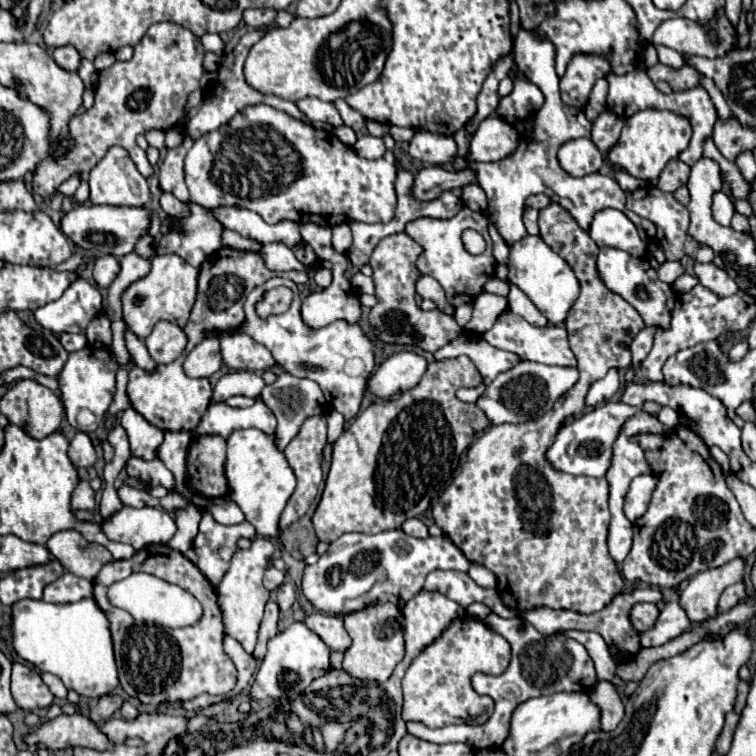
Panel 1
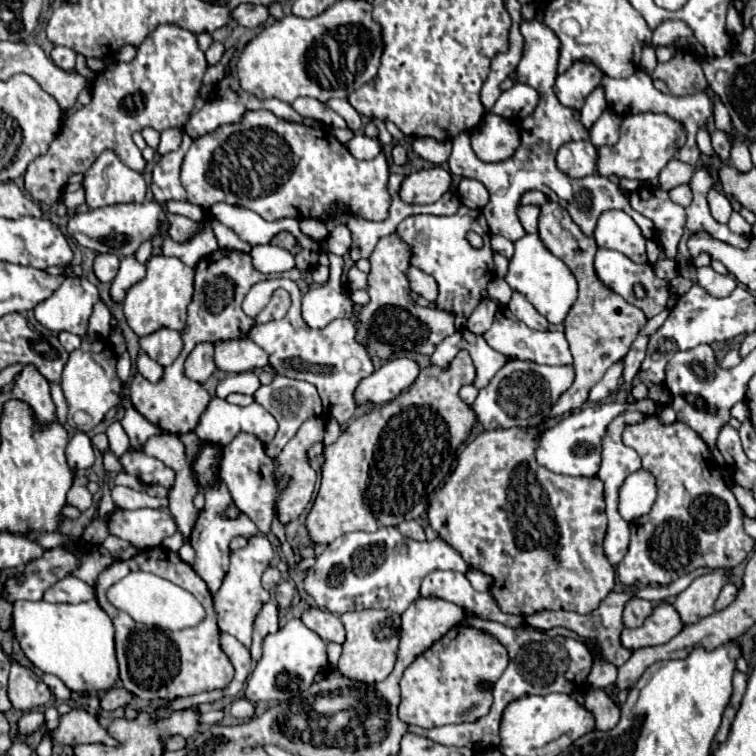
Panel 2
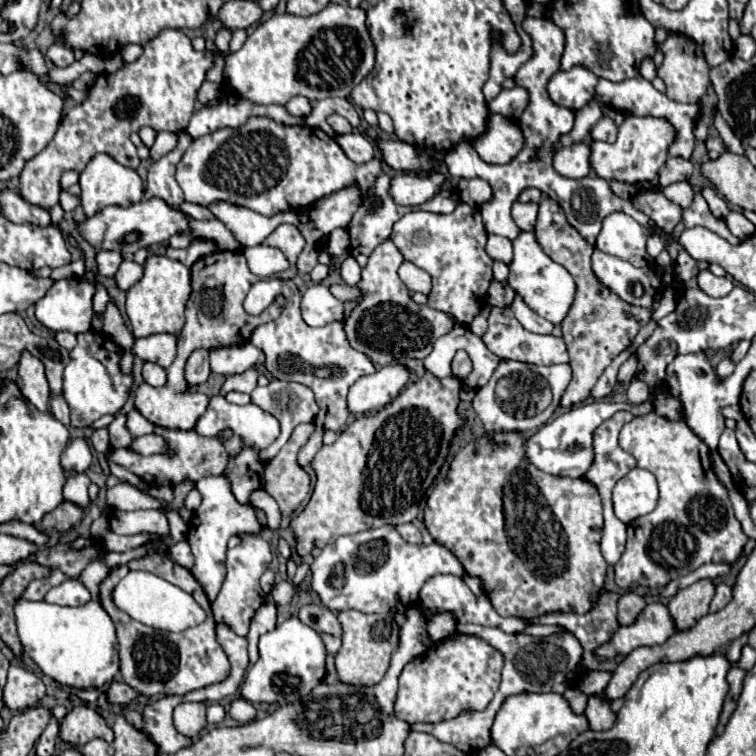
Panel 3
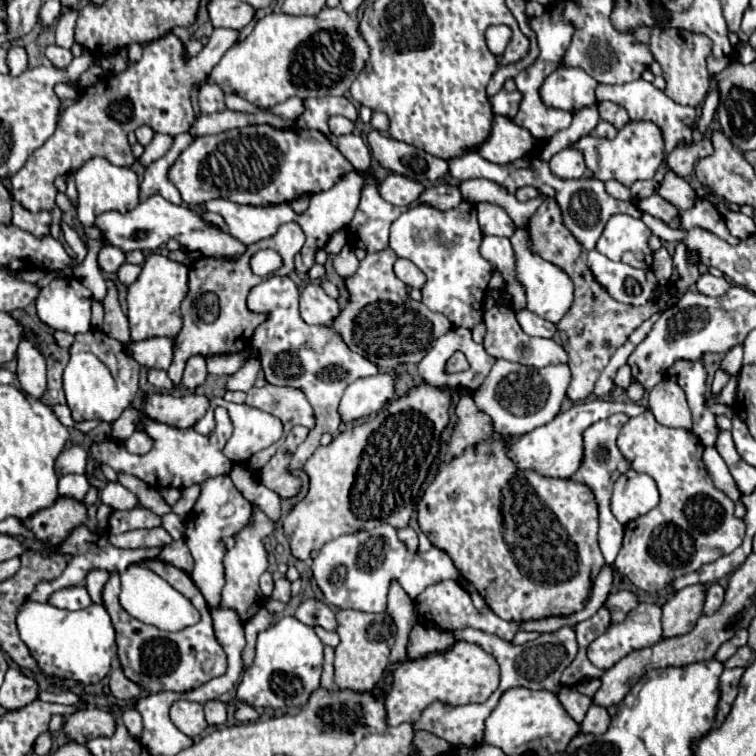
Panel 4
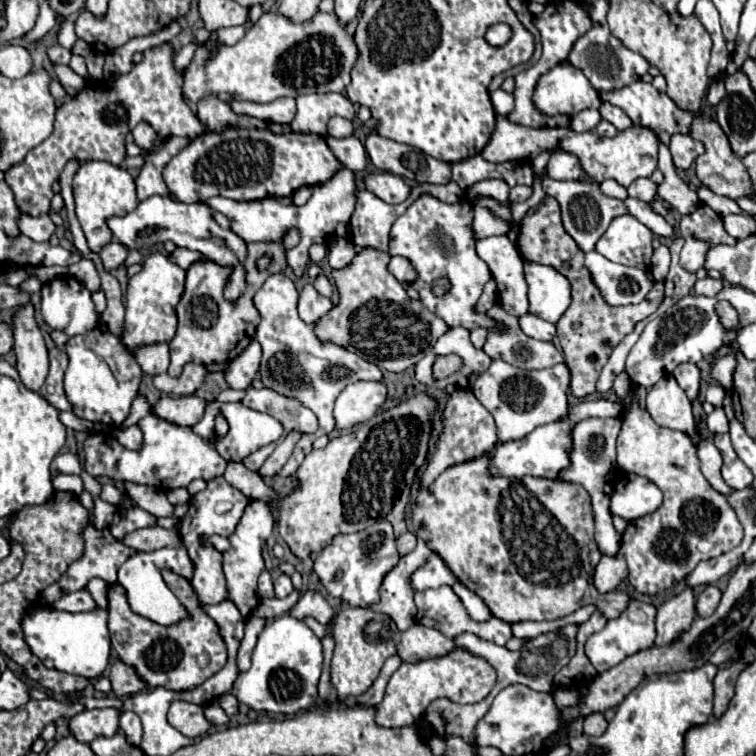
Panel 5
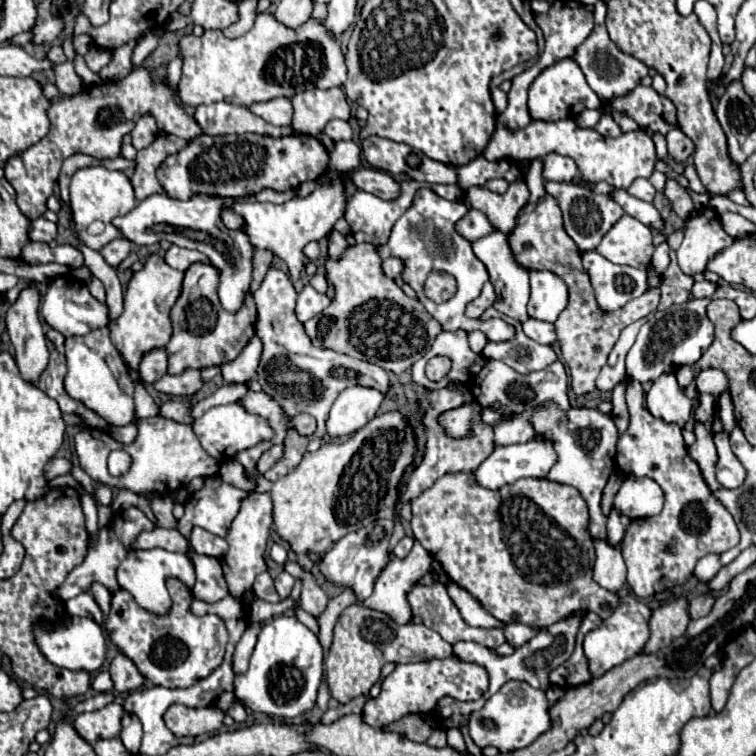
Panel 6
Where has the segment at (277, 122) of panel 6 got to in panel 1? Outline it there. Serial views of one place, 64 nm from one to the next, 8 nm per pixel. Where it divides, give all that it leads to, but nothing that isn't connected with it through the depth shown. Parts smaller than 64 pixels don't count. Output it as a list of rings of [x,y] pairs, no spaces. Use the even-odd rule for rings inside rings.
[[[302,98],[296,102],[296,106],[312,120],[312,122],[328,122],[334,128],[342,126],[340,114],[336,112],[336,106],[332,102],[322,102],[318,98]]]

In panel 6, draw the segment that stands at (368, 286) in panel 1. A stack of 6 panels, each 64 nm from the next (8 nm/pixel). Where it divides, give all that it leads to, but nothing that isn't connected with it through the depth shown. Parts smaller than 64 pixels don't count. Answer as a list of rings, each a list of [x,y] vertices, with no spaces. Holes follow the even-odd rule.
[[[336,230],[330,232],[330,236],[328,236],[328,254],[330,254],[332,260],[340,260],[340,256],[344,256],[348,246],[350,246],[348,240],[340,232],[336,232]]]

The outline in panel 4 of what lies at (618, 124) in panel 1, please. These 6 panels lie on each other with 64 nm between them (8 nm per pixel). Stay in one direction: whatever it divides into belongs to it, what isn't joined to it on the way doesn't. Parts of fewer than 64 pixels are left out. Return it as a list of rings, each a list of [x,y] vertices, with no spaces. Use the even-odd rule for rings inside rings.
[[[600,120],[600,122],[598,122],[598,126],[594,128],[594,134],[596,134],[596,136],[600,136],[600,138],[610,138],[610,140],[612,140],[612,138],[618,134],[618,130],[616,130],[610,122]]]

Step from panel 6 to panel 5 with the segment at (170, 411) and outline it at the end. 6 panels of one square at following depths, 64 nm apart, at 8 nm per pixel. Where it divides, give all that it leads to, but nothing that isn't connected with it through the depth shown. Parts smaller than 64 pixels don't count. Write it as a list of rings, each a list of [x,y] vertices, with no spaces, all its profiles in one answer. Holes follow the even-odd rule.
[[[196,395],[173,398],[162,396],[152,407],[152,414],[180,426],[194,426],[204,416],[207,402]]]

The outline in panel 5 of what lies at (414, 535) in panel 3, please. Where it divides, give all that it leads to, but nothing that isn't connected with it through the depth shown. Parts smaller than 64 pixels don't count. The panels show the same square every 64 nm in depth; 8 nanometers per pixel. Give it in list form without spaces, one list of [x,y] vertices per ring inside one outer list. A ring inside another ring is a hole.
[[[404,532],[404,534],[400,534],[396,538],[396,544],[398,544],[400,554],[404,556],[404,554],[408,554],[408,552],[412,552],[416,548],[416,536],[412,532]]]

